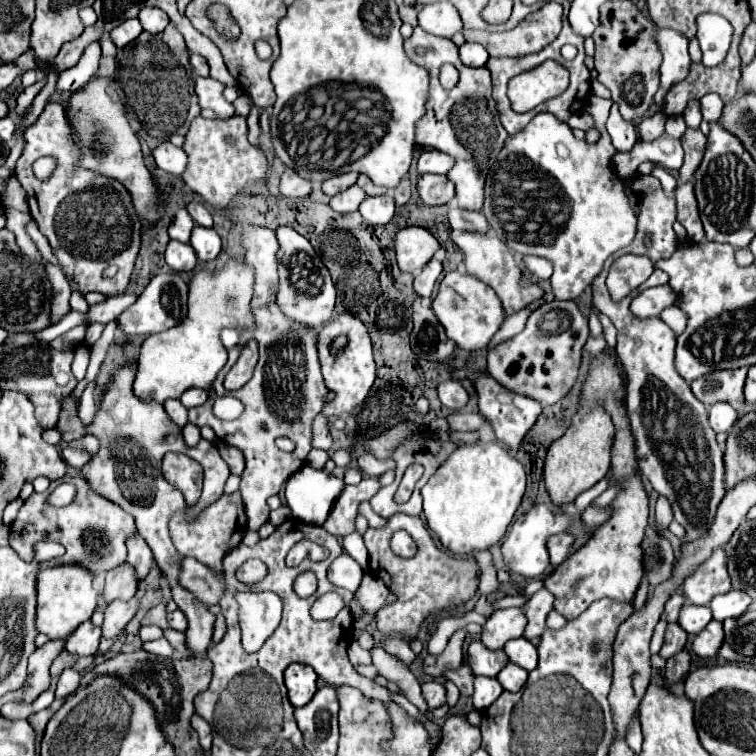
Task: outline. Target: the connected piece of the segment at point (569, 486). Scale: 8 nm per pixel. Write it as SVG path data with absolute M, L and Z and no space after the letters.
M597 406L595 410L583 414L575 424L571 424L569 430L559 440L555 440L553 446L549 446L543 466L543 480L547 494L551 502L555 502L555 506L573 502L583 490L589 490L601 478L607 476L613 436L615 436L615 426L611 418L607 416L605 410Z

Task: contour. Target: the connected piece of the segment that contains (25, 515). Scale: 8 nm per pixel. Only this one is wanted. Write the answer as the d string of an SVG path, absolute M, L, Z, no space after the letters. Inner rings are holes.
M63 476L61 480L51 482L49 490L43 494L33 492L21 506L15 522L11 524L11 538L9 538L9 546L25 560L25 562L33 562L33 544L39 540L53 540L65 546L65 554L61 558L49 560L49 562L41 562L37 564L37 572L39 570L47 570L49 566L61 566L61 564L81 564L87 572L91 572L93 576L105 574L117 566L121 566L127 558L127 538L131 534L137 532L135 528L135 520L121 510L117 504L105 500L103 496L87 490L87 482L83 478L71 478L71 476ZM61 482L69 482L77 488L77 494L73 498L73 502L65 508L51 508L47 504L47 496L49 492L61 484Z

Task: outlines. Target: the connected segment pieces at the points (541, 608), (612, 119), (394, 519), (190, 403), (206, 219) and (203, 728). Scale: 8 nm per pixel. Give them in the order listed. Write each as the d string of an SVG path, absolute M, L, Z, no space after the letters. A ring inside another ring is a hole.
M543 586L543 588L537 590L537 592L529 598L529 602L523 606L523 612L525 612L527 620L529 620L529 624L527 624L527 628L525 628L525 634L523 634L527 640L541 636L543 630L547 628L547 626L545 626L545 618L547 618L547 614L549 614L549 610L553 608L553 600L555 600L555 596Z
M615 104L611 106L611 114L607 120L607 132L609 132L617 152L629 152L633 148L633 144L637 142L635 126L631 126L627 120L623 120L623 116L619 114L619 106L615 106Z
M395 514L389 518L385 528L369 528L365 534L365 546L369 550L369 570L373 576L381 578L391 592L399 598L395 604L385 606L377 612L377 630L383 636L401 634L407 640L413 640L423 620L435 610L449 610L459 604L465 604L473 598L479 584L479 566L467 558L455 558L449 552L435 546L429 530L425 528L419 516ZM395 530L405 530L417 544L417 554L413 558L401 558L391 550L391 534Z
M191 388L179 400L183 402L185 408L193 408L193 406L201 406L203 402L207 402L207 398L209 398L207 390L203 390L203 388Z
M197 200L189 202L187 212L191 214L191 218L193 218L199 226L213 226L213 216L209 214L209 210L207 210L201 202L197 202Z
M195 712L193 714L193 718L191 718L191 724L193 724L193 728L197 730L197 734L199 734L199 744L203 746L203 750L207 752L209 748L211 748L211 728L209 728L209 724Z

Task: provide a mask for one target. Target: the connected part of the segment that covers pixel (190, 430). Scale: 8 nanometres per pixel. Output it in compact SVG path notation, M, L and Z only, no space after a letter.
M189 422L185 428L183 428L183 436L185 436L187 446L195 446L195 442L199 442L199 440L201 440L199 428L197 428L195 424L191 424L191 422Z

